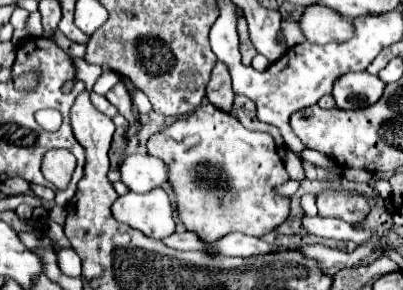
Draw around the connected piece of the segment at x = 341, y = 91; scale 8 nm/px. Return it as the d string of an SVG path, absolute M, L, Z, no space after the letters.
M350 72L344 74L334 84L334 100L342 110L360 110L378 102L384 94L386 84L368 72Z

